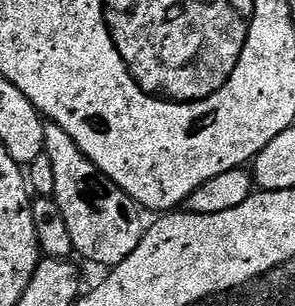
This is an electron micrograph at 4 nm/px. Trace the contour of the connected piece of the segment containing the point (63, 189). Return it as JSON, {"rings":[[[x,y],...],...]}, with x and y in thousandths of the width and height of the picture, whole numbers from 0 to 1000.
{"rings":[[[163,402],[153,451],[153,484],[180,529],[180,650],[217,703],[251,820],[322,863],[386,869],[424,856],[424,843],[464,817],[492,755],[488,696],[471,670],[268,487],[207,412]]]}

